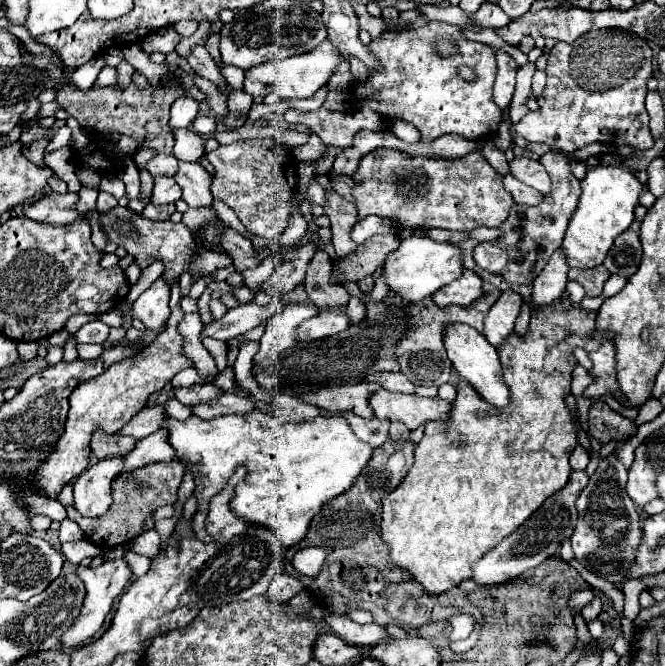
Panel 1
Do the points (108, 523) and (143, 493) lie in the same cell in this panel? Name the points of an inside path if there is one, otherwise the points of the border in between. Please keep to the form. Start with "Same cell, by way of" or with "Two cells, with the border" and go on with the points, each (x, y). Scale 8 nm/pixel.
Same cell, by way of (145, 496)

